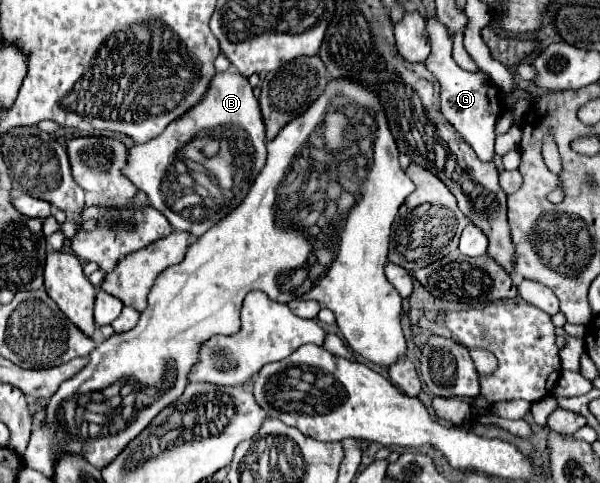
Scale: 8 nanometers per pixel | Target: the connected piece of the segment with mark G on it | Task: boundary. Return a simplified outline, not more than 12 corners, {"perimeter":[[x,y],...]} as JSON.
{"perimeter":[[438,16],[426,18],[426,68],[440,112],[484,162],[494,156],[504,92],[452,60]]}

